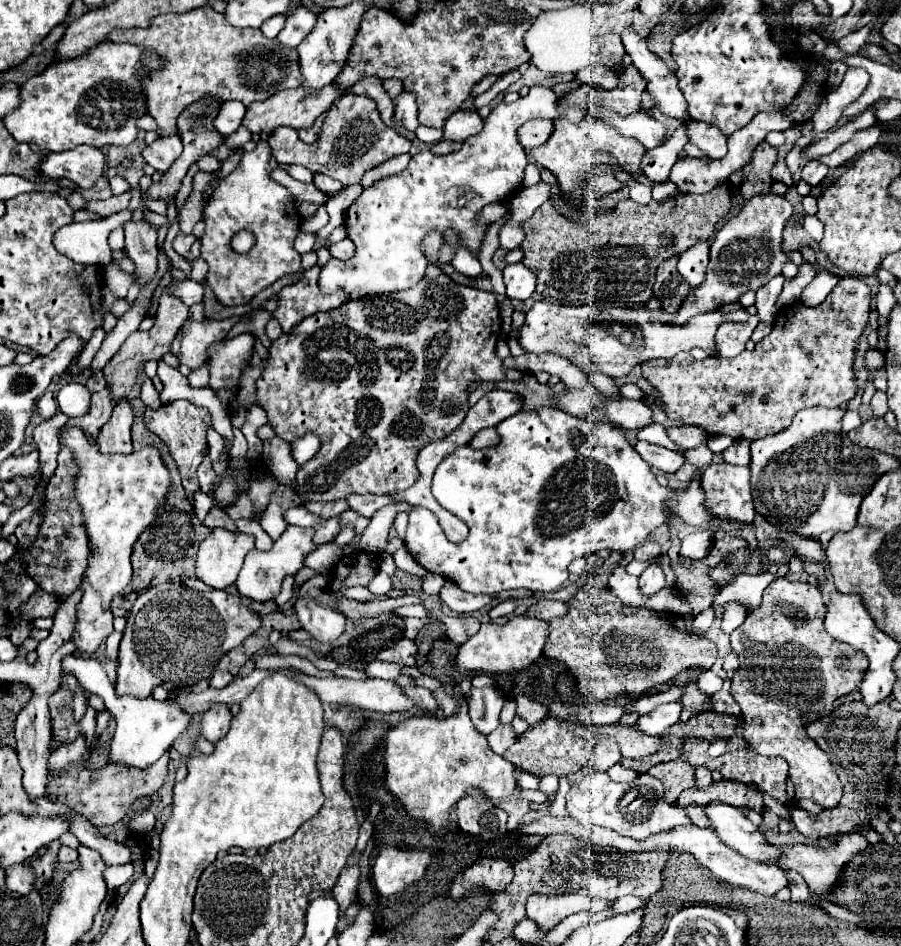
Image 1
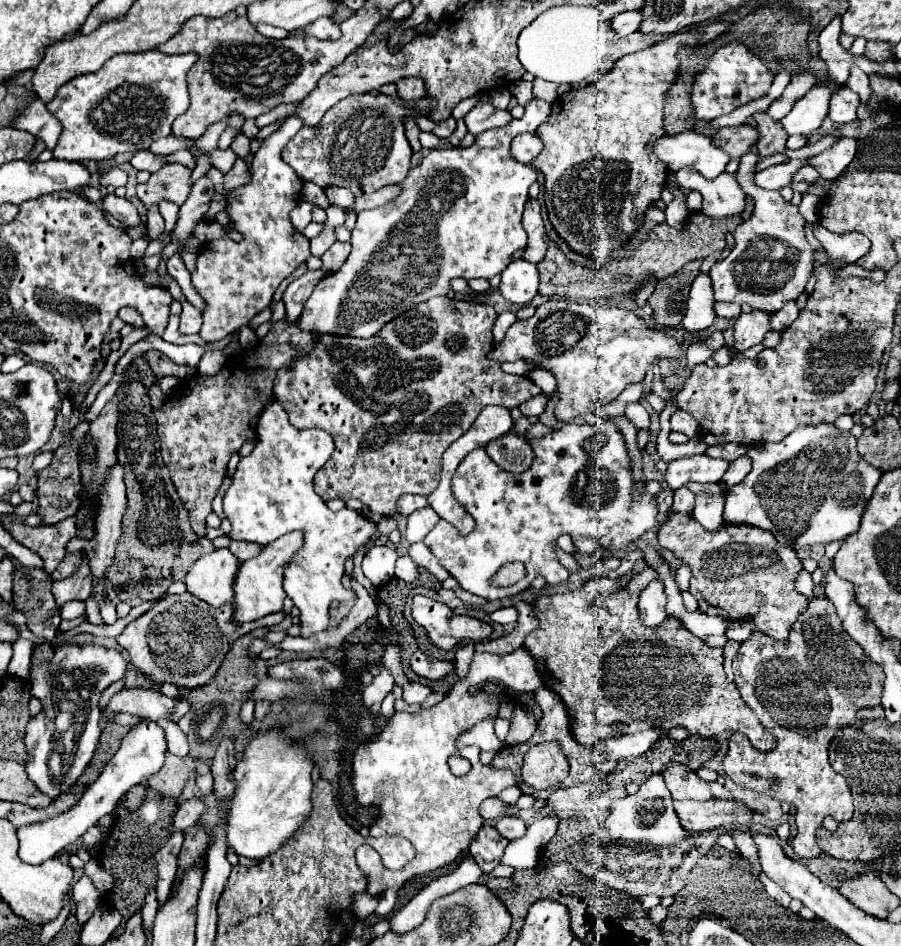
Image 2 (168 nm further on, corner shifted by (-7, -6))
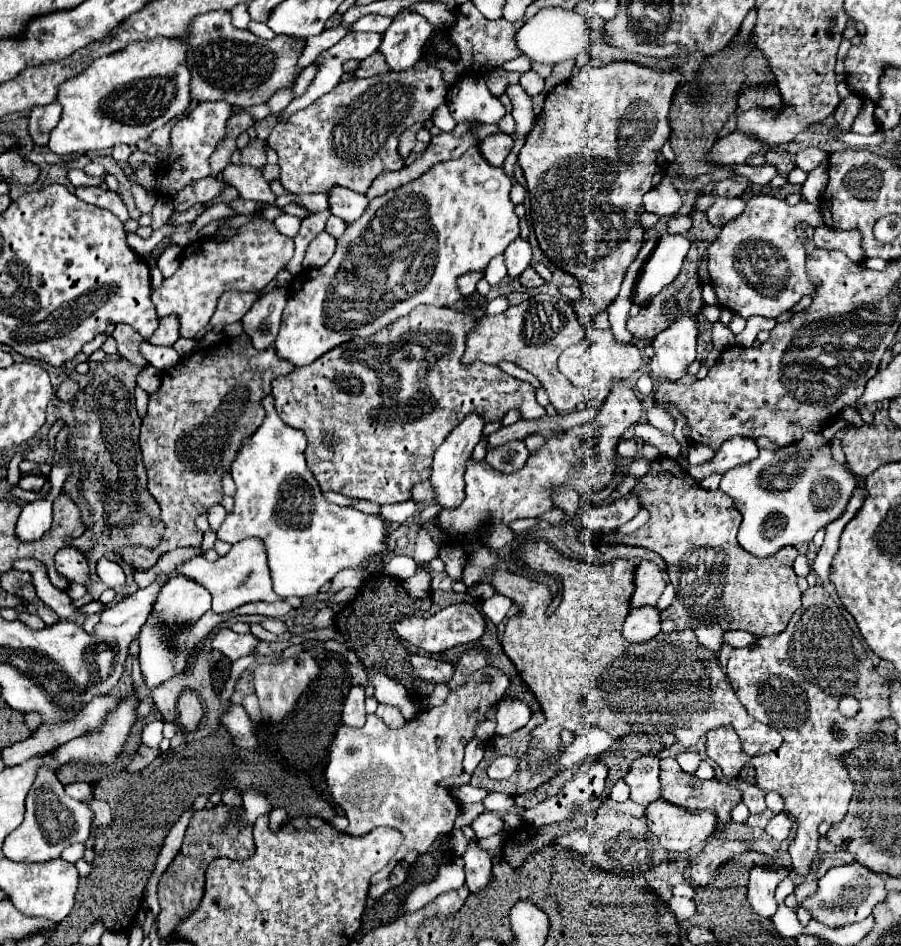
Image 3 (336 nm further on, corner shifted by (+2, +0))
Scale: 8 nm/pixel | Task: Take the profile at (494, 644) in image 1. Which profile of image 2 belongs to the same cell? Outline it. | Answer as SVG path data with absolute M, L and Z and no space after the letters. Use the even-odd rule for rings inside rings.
M524 646L506 656L476 652L468 674L452 686L440 704L426 708L420 714L394 712L378 738L356 750L352 776L356 800L360 804L378 804L382 810L378 822L370 828L370 836L402 836L416 850L414 860L410 860L402 870L388 870L370 846L357 848L356 862L366 874L366 890L372 896L382 894L388 888L398 890L412 876L420 876L454 862L482 826L482 816L478 812L482 800L498 796L502 790L516 784L512 770L482 764L480 750L476 746L468 746L462 752L454 750L454 742L462 734L462 728L470 728L478 720L498 712L498 706L490 702L488 694L480 692L484 682L496 682L517 692L535 692L544 684L534 656ZM454 754L462 754L472 762L472 770L464 778L456 778L448 768L448 758Z

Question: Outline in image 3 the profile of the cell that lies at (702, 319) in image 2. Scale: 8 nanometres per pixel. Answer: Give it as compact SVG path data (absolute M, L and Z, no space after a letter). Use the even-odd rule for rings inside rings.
M683 316L673 322L667 330L659 332L651 346L655 350L649 370L655 380L667 378L671 382L687 374L689 364L697 358L697 322L691 316Z

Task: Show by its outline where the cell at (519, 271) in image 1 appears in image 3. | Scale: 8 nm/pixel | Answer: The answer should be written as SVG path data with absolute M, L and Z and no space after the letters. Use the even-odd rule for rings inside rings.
M517 238L513 240L513 244L509 244L509 248L505 250L505 264L509 270L509 278L519 278L521 272L529 266L531 262L531 246L527 240Z

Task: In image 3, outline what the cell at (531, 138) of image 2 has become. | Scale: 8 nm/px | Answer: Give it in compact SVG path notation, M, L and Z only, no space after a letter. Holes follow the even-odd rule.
M495 134L495 136L487 136L485 140L479 142L481 154L485 156L485 160L493 166L503 166L507 154L513 148L513 138L509 134Z

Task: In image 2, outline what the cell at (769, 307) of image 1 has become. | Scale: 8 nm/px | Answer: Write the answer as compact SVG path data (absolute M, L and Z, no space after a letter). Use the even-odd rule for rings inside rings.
M752 310L750 314L740 314L734 324L736 350L746 350L754 344L760 344L766 332L770 332L770 318L766 310Z

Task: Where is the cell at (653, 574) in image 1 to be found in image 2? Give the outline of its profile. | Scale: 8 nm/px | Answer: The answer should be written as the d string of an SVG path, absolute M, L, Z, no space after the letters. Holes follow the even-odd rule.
M652 580L640 594L640 618L646 626L658 626L668 614L666 614L666 594L664 594L664 582Z

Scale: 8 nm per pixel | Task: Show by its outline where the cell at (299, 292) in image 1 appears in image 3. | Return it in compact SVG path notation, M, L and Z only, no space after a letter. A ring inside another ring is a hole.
M245 334L235 338L225 338L215 346L215 350L199 348L193 354L181 358L173 368L161 370L161 386L157 392L149 394L149 410L141 424L139 446L147 470L147 488L161 508L161 520L165 524L165 532L161 544L153 550L141 546L123 548L119 556L125 564L133 566L135 570L149 570L157 564L159 556L163 556L165 552L179 546L197 548L201 544L203 532L195 526L195 518L199 514L209 512L211 506L223 500L223 490L221 490L223 474L231 468L235 454L241 450L243 440L253 436L253 432L261 426L265 418L261 400L267 394L271 394L273 378L279 378L281 374L289 374L291 370L293 364L279 360L273 348L265 352L255 350Z

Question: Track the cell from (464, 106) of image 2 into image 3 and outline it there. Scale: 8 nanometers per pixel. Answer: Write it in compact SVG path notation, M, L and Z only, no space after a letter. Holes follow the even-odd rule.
M441 104L441 106L433 112L433 118L431 118L431 120L433 120L433 124L435 124L441 132L447 132L447 130L451 130L451 128L457 126L457 122L455 122L455 118L451 116L447 104Z

